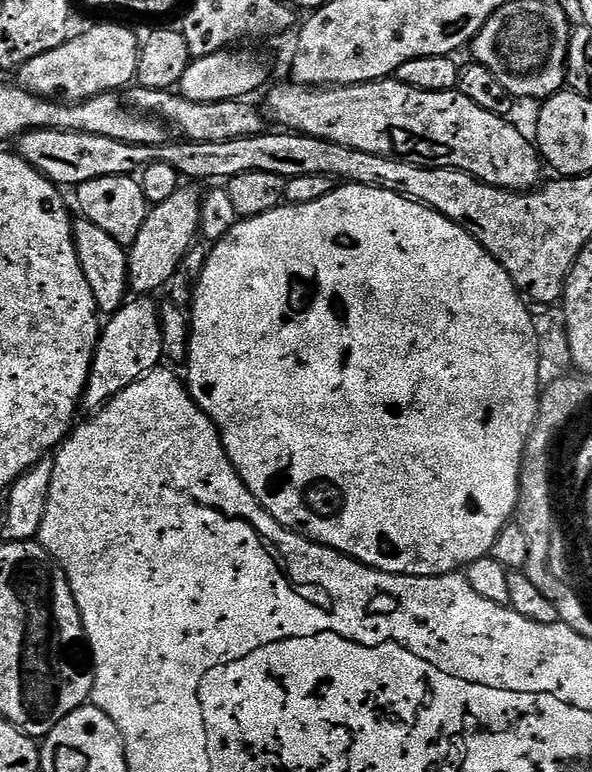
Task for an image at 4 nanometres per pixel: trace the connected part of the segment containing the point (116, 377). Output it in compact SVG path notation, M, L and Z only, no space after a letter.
M140 294L129 299L117 312L107 317L100 330L100 341L92 359L92 369L84 387L83 407L99 410L126 386L138 382L164 360L160 309L151 295Z

